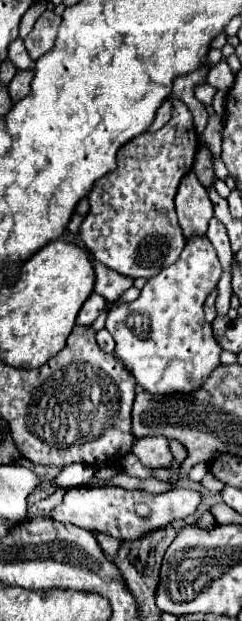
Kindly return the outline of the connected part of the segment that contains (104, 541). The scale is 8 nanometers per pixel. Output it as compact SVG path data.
M99 533L99 535L95 535L95 539L97 539L99 547L105 551L105 555L109 555L109 557L115 555L115 551L117 551L117 547L119 547L119 541L117 541L115 537L109 537L109 535L105 535L105 533Z

